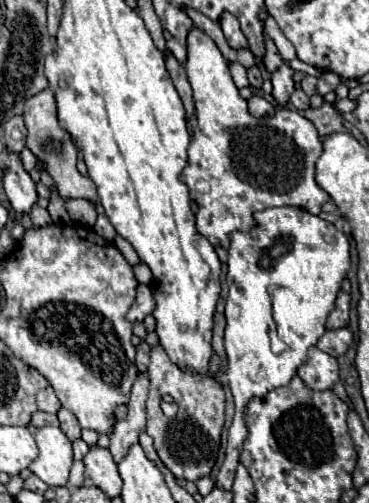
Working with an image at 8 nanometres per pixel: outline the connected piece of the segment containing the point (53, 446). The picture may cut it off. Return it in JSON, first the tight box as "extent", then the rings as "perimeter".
{"extent":[30,425,72,485],"perimeter":[[[44,425],[34,431],[38,445],[38,457],[30,463],[30,471],[38,475],[46,485],[66,485],[72,467],[72,443],[60,431],[60,427]]]}

